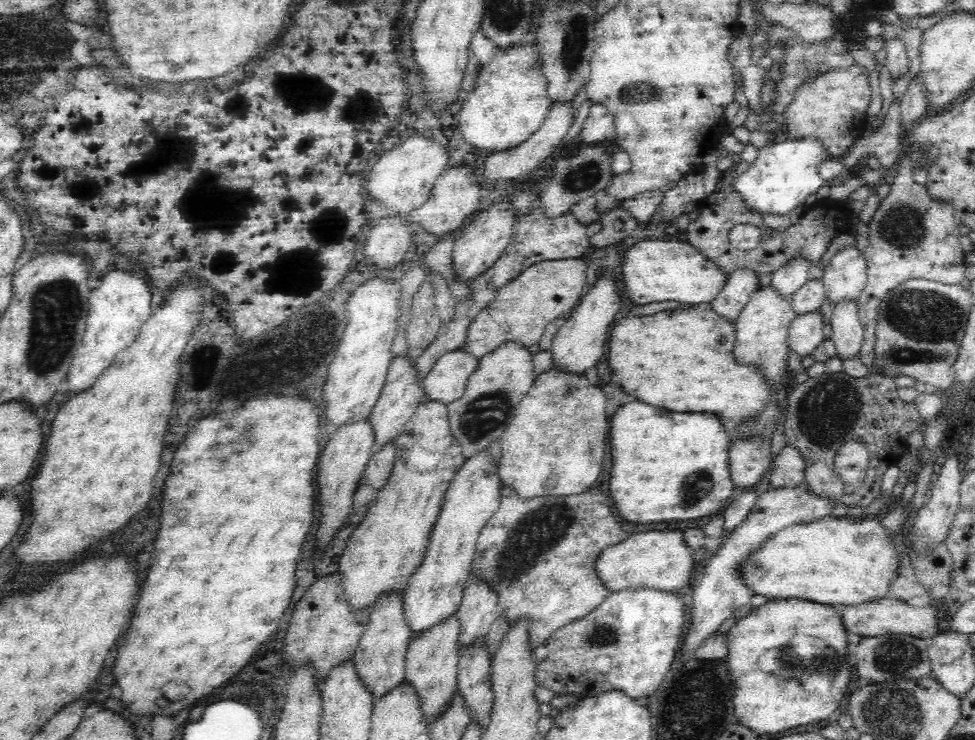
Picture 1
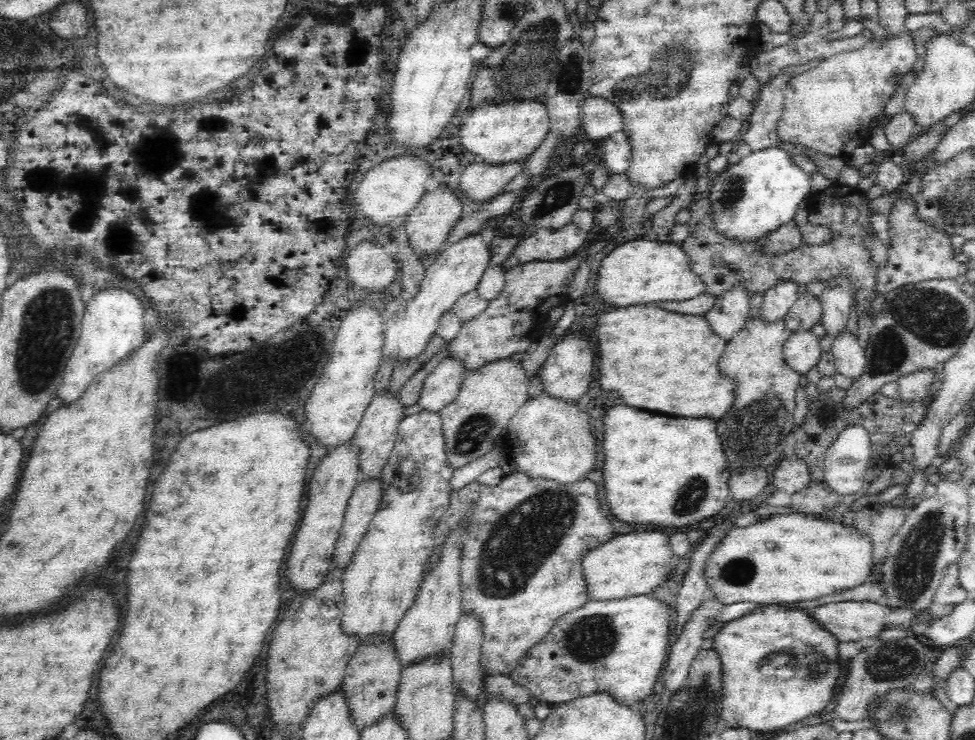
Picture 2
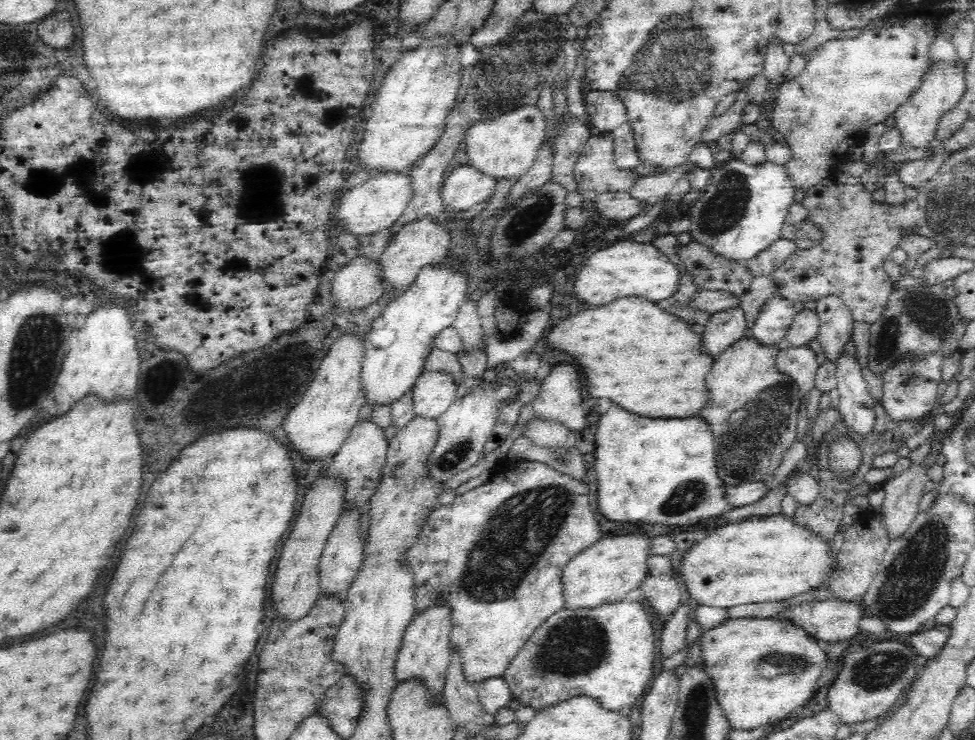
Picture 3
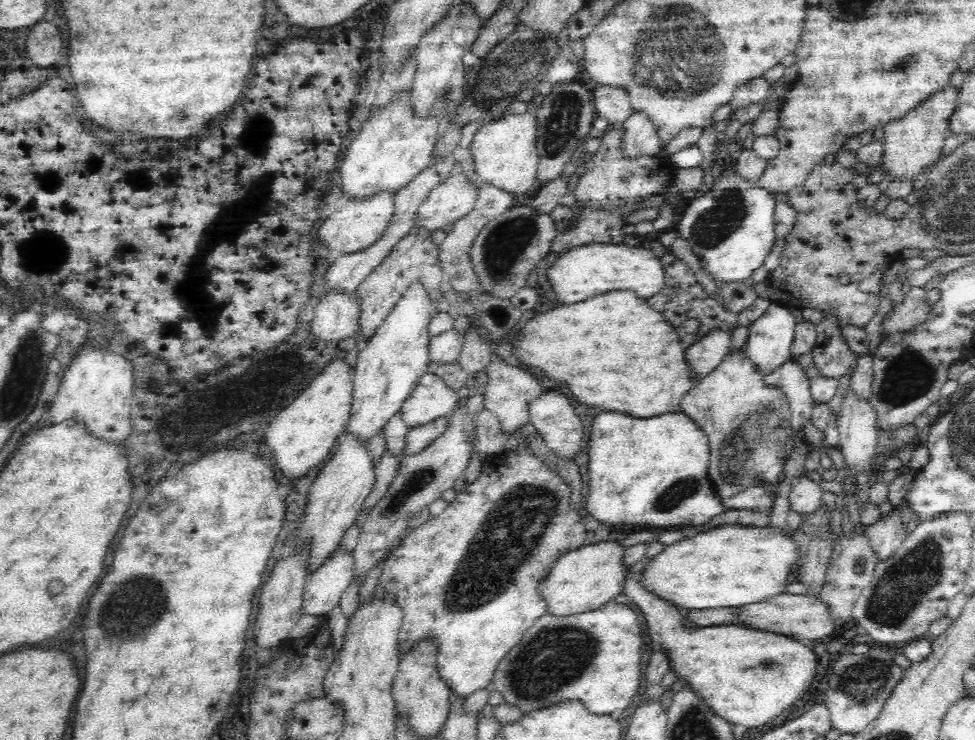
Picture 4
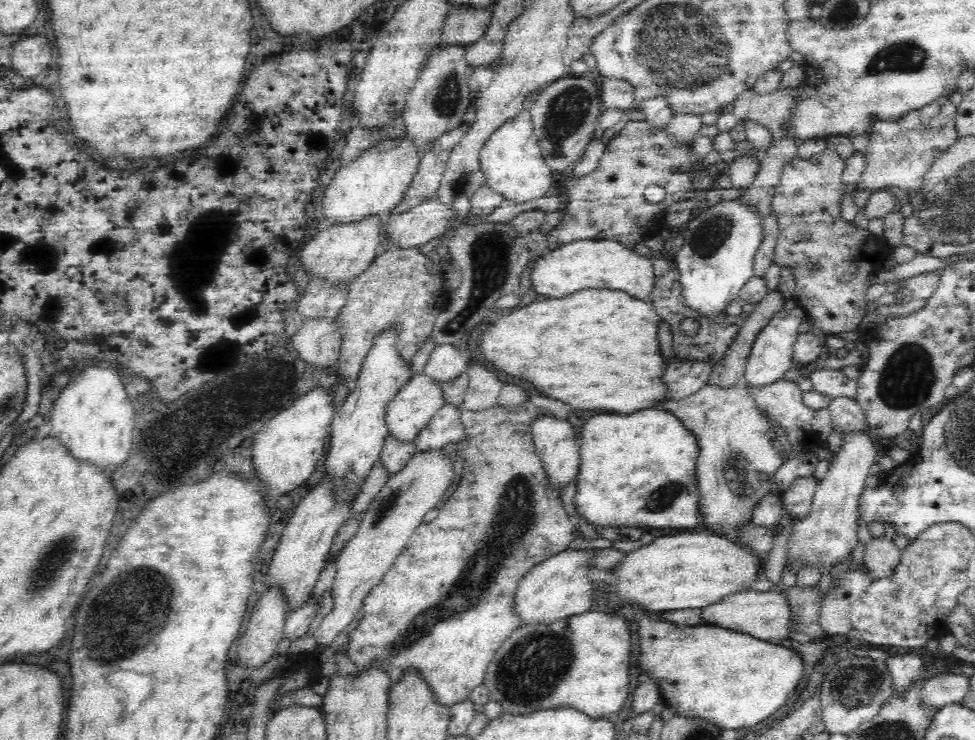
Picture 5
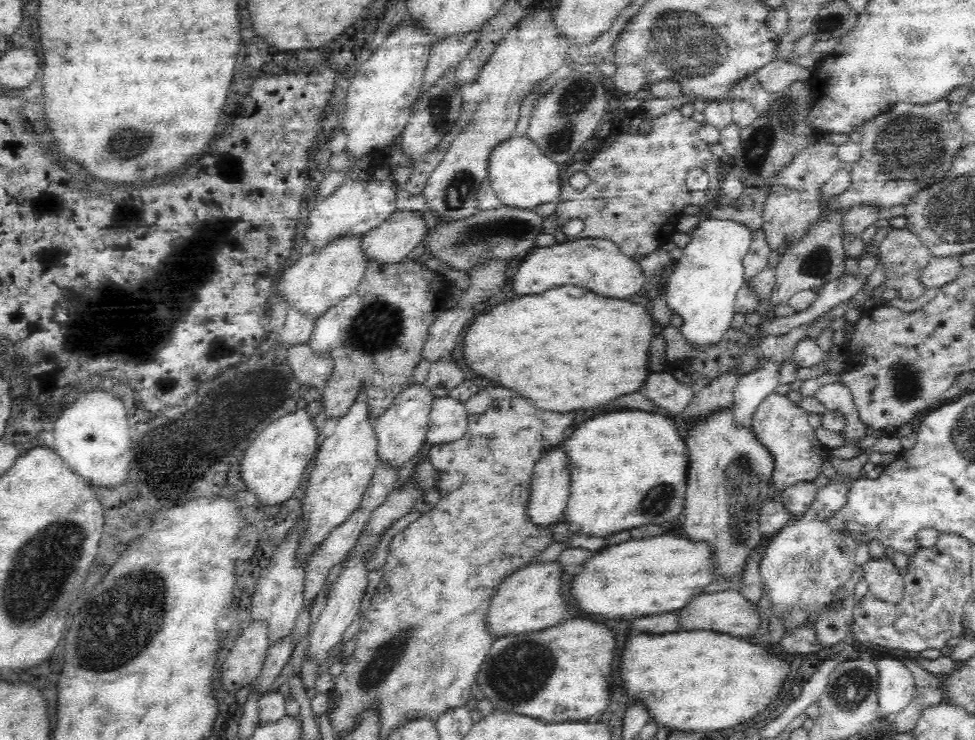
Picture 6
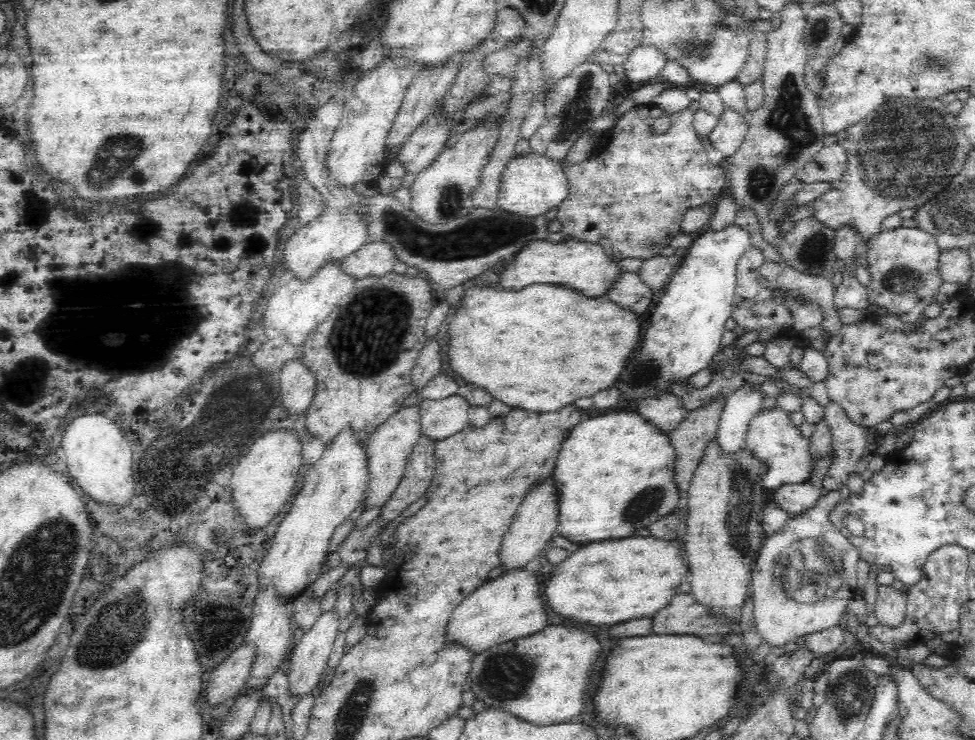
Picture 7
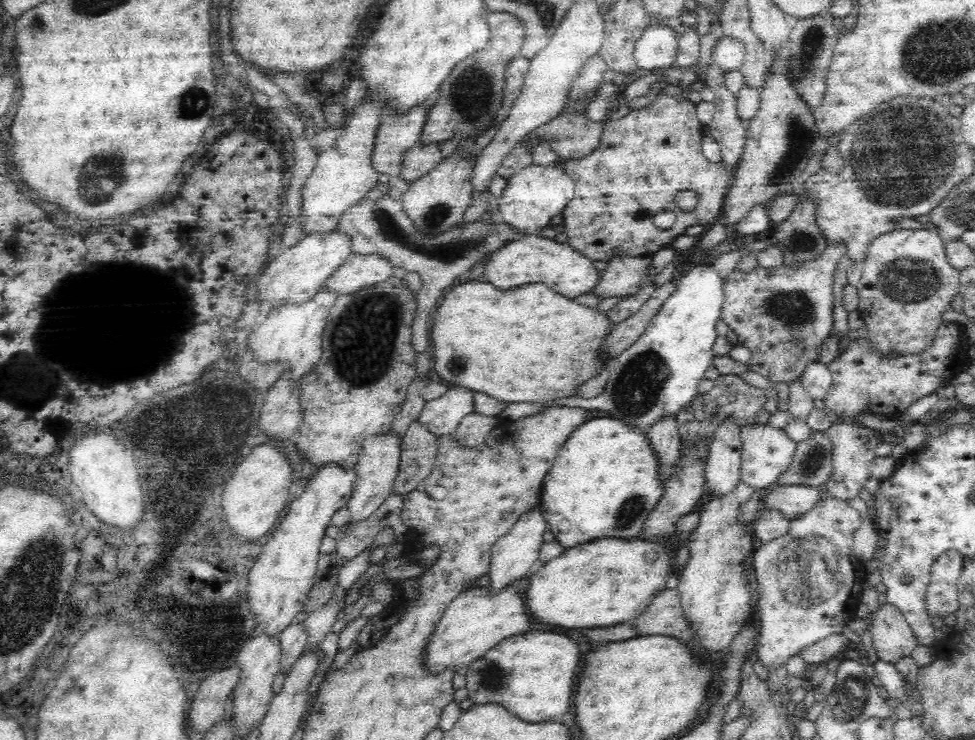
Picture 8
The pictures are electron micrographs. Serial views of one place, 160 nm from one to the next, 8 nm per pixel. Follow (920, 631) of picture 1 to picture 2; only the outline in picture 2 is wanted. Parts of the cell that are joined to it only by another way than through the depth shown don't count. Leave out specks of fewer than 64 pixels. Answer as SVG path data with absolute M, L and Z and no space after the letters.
M838 602L824 604L811 612L811 618L840 642L858 642L878 638L884 628L884 618L894 610L872 602Z

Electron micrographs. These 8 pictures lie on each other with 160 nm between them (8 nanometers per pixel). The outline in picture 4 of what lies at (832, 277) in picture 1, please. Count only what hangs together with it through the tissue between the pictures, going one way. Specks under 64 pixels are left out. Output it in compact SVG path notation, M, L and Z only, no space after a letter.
M823 316L817 324L816 344L812 349L813 364L819 376L836 382L844 376L852 376L857 365L857 356L846 346L840 331L835 318Z

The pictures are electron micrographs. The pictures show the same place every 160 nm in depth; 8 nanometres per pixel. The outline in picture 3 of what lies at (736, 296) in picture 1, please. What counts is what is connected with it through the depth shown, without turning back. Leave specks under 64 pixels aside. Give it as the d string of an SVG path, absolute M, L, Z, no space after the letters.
M740 307L714 313L702 334L701 351L712 360L718 360L718 356L726 352L729 345L744 337L746 328L745 312Z

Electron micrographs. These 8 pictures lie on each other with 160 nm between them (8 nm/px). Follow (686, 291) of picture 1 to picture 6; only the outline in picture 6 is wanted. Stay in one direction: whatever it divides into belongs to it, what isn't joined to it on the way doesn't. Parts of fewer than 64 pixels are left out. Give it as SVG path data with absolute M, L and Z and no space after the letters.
M600 238L576 239L572 242L556 243L554 246L535 246L520 259L520 266L516 268L512 276L512 288L516 294L538 294L538 290L548 290L554 286L572 285L578 288L589 290L594 294L605 296L606 298L625 299L634 294L644 286L644 276L638 263L632 261L618 250L618 247L609 240Z

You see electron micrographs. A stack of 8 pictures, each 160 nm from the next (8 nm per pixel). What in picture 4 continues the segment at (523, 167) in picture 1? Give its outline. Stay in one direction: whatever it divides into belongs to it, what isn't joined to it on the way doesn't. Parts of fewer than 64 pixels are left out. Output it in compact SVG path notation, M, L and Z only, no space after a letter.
M453 173L435 186L418 207L413 226L436 232L446 224L454 224L474 206L475 184Z

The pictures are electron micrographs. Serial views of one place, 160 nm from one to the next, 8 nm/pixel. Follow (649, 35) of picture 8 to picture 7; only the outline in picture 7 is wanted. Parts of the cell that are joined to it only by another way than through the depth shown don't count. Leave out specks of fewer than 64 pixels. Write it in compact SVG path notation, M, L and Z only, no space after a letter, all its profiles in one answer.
M641 44L636 46L632 52L629 52L626 62L623 64L628 81L650 82L658 78L662 69L667 63L664 53L654 44Z

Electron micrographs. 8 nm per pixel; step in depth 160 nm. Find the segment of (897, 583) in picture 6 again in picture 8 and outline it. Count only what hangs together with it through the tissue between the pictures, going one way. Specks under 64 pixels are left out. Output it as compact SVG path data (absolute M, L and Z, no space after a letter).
M888 604L881 605L871 620L872 644L879 660L895 664L900 658L911 656L918 645L906 619Z

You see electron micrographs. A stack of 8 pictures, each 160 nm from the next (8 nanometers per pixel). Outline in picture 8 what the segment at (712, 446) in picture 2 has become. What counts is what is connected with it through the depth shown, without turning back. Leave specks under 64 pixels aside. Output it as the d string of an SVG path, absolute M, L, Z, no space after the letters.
M595 417L586 421L557 452L555 462L545 474L539 508L554 540L565 549L596 541L596 538L632 538L640 532L644 520L656 506L664 487L658 486L656 476L660 469L656 465L654 452L649 448L647 437L639 430L626 428L619 420L610 417Z

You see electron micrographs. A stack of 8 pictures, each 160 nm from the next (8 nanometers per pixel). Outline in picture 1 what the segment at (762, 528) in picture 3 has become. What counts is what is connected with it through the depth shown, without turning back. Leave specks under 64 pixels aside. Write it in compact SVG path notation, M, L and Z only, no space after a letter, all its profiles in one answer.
M847 516L844 517L826 517L822 520L816 520L816 522L800 522L798 524L790 524L778 532L774 532L770 538L766 537L755 549L752 549L738 564L737 574L739 574L739 582L744 584L744 587L748 589L748 593L754 596L762 596L766 601L774 601L781 599L799 599L802 601L814 602L822 605L830 606L854 606L854 604L862 604L864 602L874 602L874 598L886 598L888 594L888 588L890 588L890 582L898 576L896 570L900 566L900 556L898 555L898 539L890 538L886 535L886 529L870 516L865 516L858 522L851 522Z

